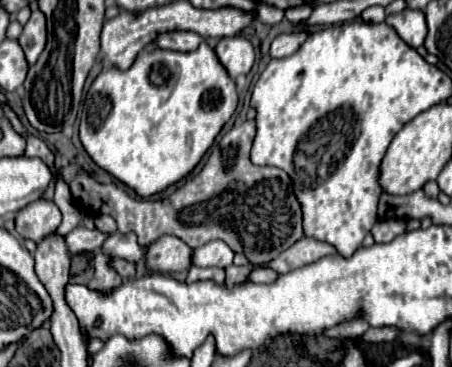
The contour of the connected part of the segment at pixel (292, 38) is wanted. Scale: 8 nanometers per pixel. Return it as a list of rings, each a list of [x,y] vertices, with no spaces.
[[[307,29],[301,31],[291,31],[291,33],[283,33],[279,37],[275,37],[275,41],[271,43],[271,57],[289,57],[293,55],[309,37]]]

